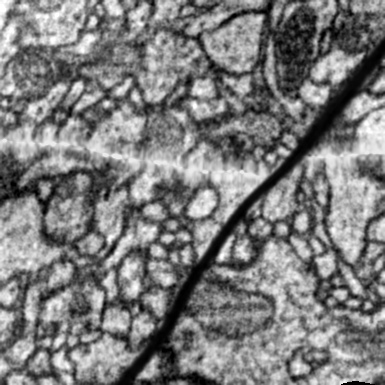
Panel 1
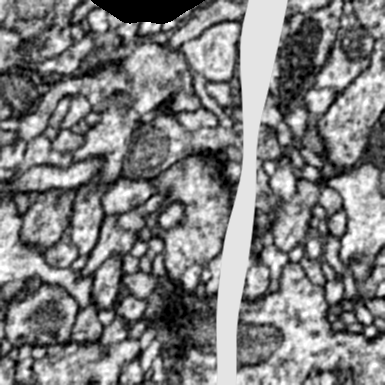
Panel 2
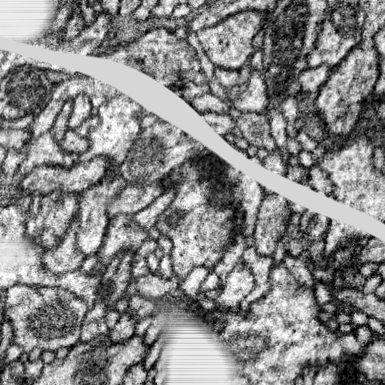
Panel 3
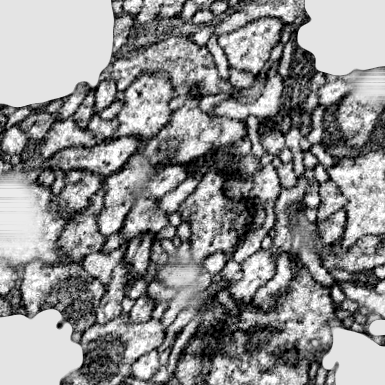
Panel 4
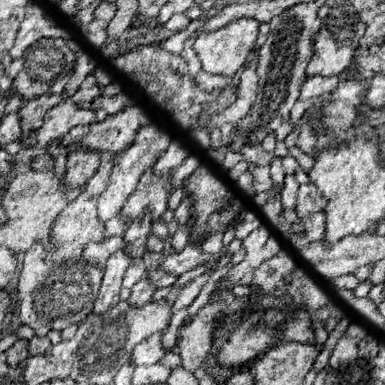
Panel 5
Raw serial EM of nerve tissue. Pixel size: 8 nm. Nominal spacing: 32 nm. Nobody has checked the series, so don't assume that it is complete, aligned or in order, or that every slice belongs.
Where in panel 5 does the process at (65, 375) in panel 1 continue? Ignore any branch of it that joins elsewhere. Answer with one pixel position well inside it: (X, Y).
(37, 346)

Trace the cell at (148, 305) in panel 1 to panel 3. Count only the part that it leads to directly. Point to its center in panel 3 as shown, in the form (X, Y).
(142, 307)

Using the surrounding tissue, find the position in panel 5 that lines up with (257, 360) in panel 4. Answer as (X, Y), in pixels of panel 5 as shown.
(264, 333)

